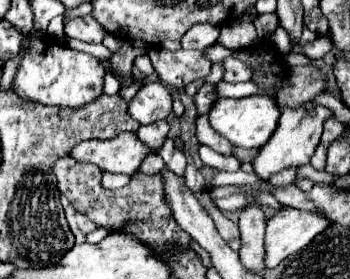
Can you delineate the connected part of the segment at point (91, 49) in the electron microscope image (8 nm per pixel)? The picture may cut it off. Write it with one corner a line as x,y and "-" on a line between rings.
66,41
66,45
68,45
70,49
84,51
84,53
88,53
88,55
100,59
102,65
106,67
106,70
108,72
111,71
112,67
110,67
110,57
112,57
112,53
110,53
102,43
100,43
100,45
90,45
90,43
80,43
80,41

